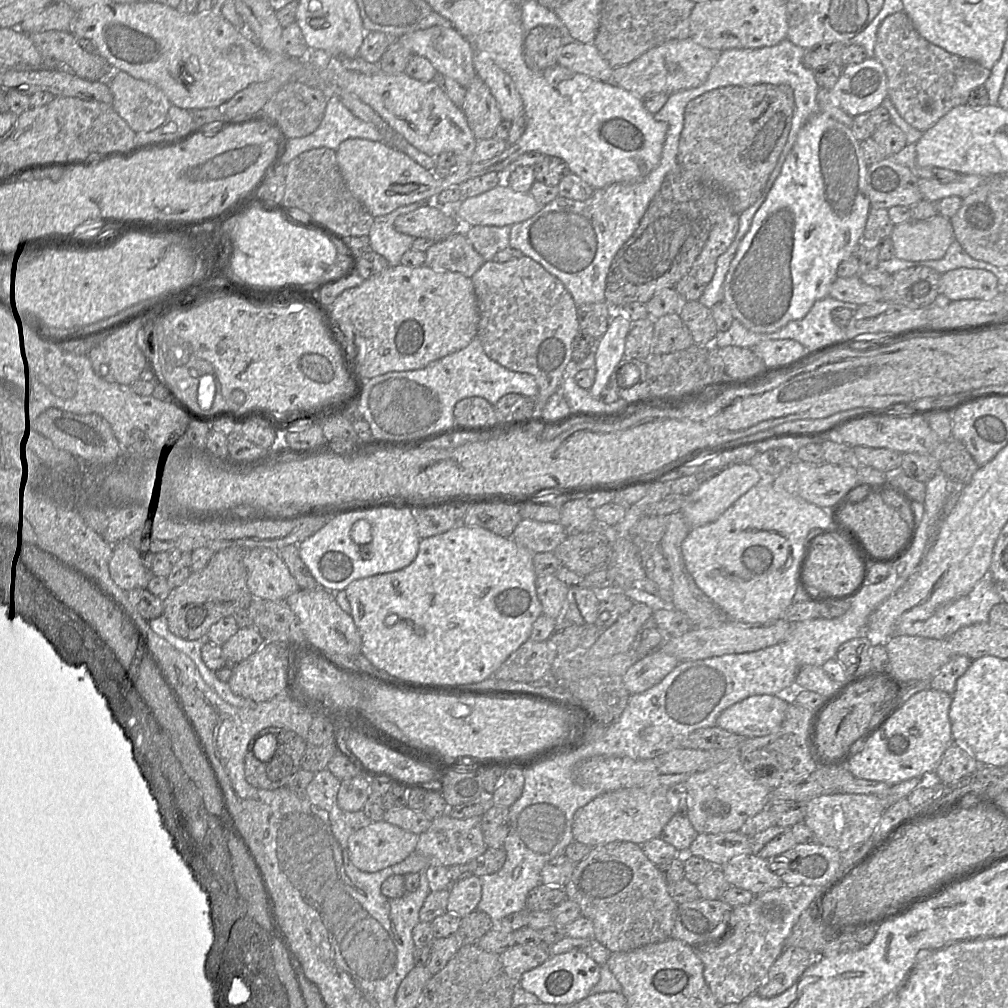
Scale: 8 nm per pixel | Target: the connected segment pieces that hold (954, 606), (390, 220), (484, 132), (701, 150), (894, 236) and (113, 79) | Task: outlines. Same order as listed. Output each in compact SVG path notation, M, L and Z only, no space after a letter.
M988 575L978 581L973 589L960 599L940 607L930 618L911 624L901 624L894 636L922 636L931 639L945 639L959 629L978 623L989 622L989 612L993 606L1002 602L1001 596L995 589L994 580Z
M426 200L398 207L394 211L374 217L374 223L368 234L372 251L384 256L389 266L401 264L402 255L411 249L415 237L400 233L394 227L395 219L405 213L426 206Z
M476 75L465 91L461 109L475 139L478 141L494 137L502 118L488 86Z
M758 84L753 86L726 86L711 90L688 102L684 110L683 129L681 131L677 148L677 166L685 173L686 178L694 178L701 182L713 185L724 191L731 200L734 214L741 214L748 207L753 205L761 196L769 176L775 168L780 154L787 142L792 126L792 119L795 109L793 89L787 85Z
M937 214L925 220L908 220L894 225L890 238L898 259L938 260L953 242L954 232L950 219Z
M112 71L105 80L113 94L113 108L134 132L154 130L165 121L171 102L157 86L134 78L124 71Z

